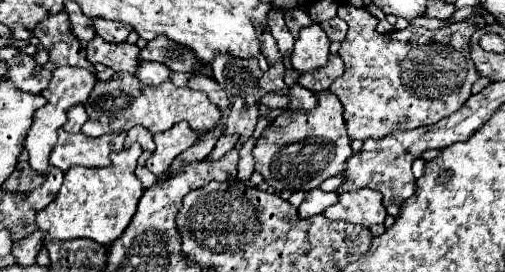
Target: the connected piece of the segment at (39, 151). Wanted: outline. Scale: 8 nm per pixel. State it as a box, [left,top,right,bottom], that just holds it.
[26,66,96,172]

